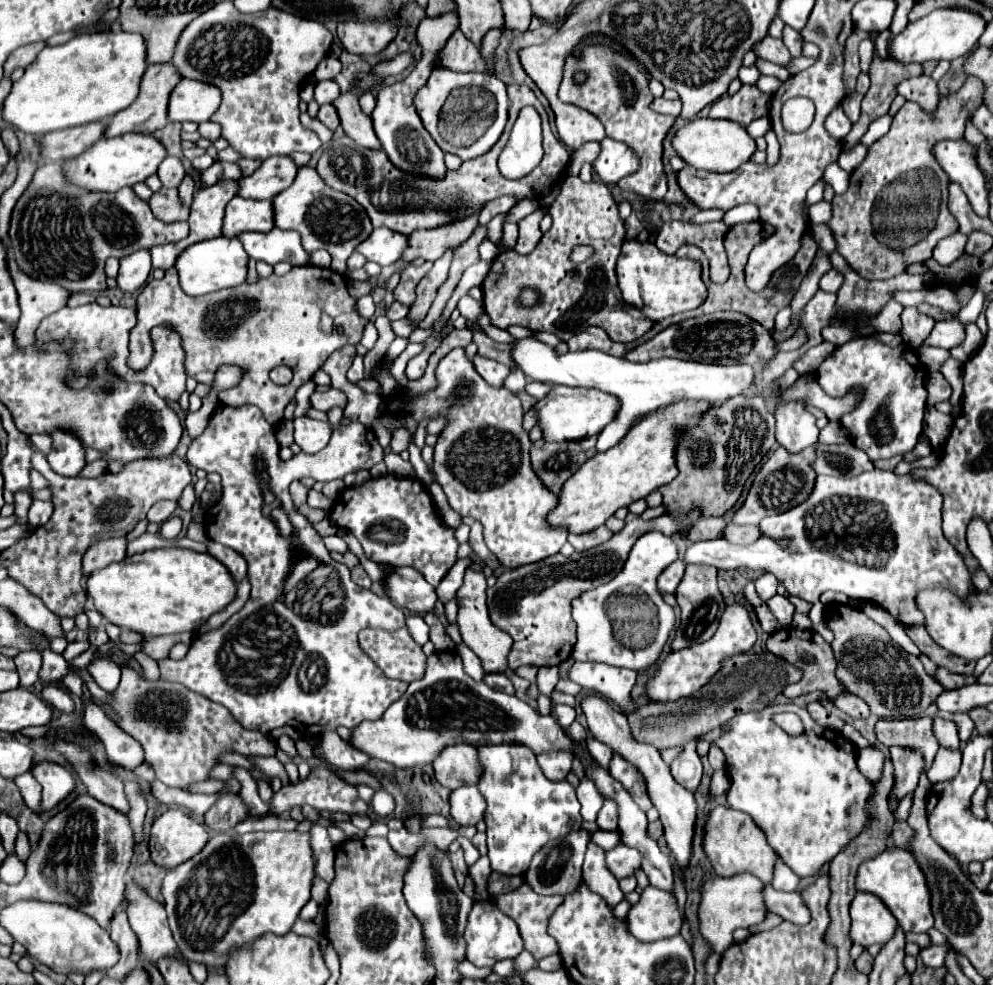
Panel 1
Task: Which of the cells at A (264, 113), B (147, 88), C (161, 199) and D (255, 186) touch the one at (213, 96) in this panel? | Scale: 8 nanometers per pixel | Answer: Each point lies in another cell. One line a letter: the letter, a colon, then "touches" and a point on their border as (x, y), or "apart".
A: touches (210, 84)
B: touches (168, 100)
C: apart
D: apart

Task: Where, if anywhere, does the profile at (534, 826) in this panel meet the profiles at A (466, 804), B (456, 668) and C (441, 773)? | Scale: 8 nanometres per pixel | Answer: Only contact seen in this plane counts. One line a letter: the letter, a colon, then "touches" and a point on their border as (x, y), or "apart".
A: touches (485, 801)
B: touches (509, 743)
C: touches (481, 765)

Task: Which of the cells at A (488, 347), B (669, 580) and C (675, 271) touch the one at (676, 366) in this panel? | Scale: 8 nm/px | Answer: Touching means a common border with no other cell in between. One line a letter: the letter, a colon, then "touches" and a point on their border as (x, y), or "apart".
A: touches (512, 358)
B: apart
C: apart

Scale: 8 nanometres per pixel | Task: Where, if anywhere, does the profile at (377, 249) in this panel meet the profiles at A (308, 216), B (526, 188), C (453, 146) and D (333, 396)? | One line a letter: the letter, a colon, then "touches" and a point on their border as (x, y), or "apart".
A: touches (363, 240)
B: touches (391, 229)
C: apart
D: apart

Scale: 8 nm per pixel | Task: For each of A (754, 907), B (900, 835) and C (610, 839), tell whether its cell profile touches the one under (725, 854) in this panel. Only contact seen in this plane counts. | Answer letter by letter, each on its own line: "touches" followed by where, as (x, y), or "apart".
A: touches (742, 873)
B: apart
C: apart

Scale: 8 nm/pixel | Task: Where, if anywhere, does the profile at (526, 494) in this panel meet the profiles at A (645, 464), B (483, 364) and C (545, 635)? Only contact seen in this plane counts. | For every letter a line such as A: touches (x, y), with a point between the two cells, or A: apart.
A: touches (547, 514)
B: touches (483, 378)
C: touches (536, 561)

